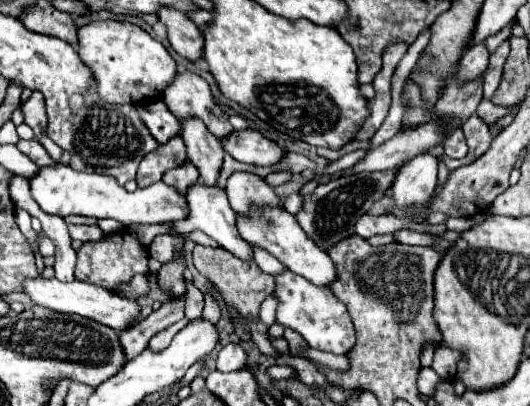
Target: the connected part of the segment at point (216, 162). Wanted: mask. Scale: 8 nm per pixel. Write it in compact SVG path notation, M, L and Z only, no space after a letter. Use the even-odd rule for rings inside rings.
M180 120L184 124L182 138L188 148L188 160L198 168L204 186L216 186L224 160L222 142L216 140L202 120Z

